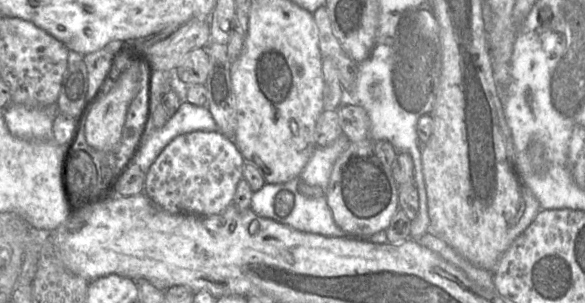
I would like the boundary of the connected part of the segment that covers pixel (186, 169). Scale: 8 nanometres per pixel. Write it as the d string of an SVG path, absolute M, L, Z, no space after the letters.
M193 131L176 136L158 155L145 176L144 193L171 214L211 216L233 203L245 160L233 139L219 131Z

